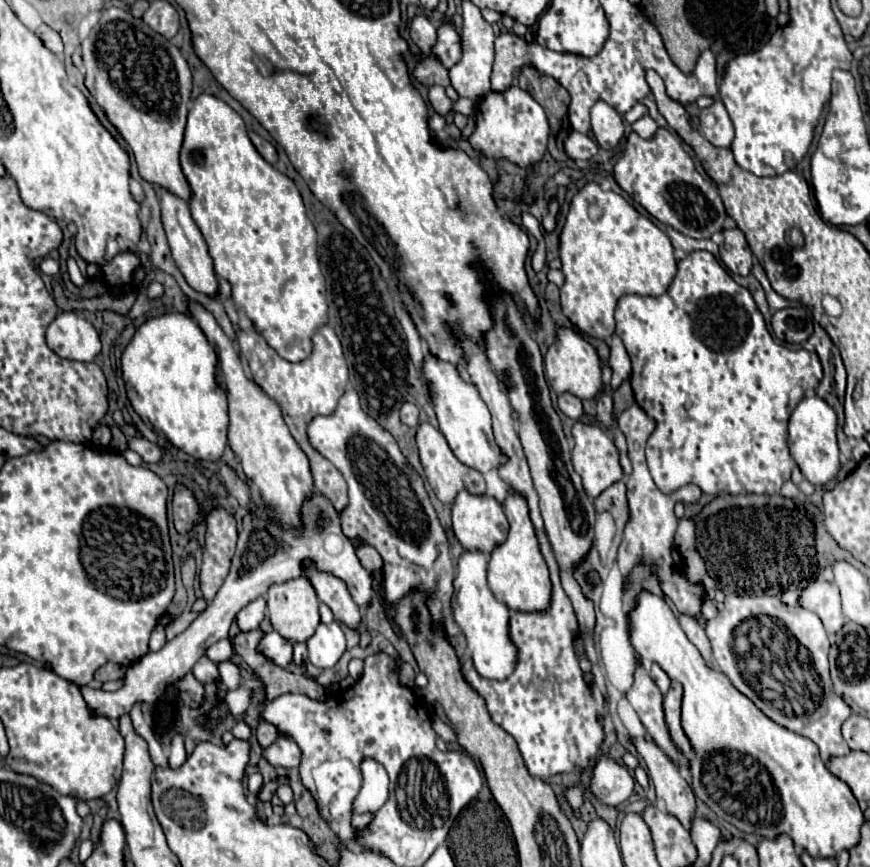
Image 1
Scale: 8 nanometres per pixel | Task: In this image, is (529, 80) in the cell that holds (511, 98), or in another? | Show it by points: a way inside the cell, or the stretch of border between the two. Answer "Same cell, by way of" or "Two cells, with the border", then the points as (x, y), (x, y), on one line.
Two cells, with the border (519, 86), (532, 99), (535, 99), (546, 112), (548, 123), (550, 124), (547, 151)

